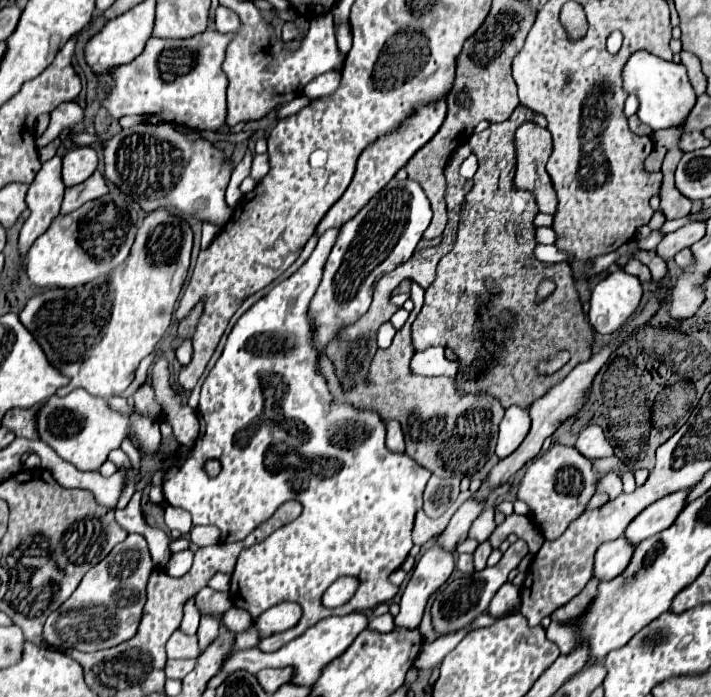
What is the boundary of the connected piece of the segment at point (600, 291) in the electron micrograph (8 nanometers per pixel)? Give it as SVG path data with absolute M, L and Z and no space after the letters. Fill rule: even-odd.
M623 269L595 283L591 293L589 321L597 333L615 333L639 307L641 281Z

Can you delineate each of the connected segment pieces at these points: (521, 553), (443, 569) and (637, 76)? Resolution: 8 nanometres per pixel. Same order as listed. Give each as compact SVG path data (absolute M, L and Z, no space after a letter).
M519 539L517 543L513 543L513 545L505 551L505 555L501 557L501 561L499 561L495 567L485 567L483 571L475 571L475 573L471 573L471 575L465 575L465 577L459 577L459 579L453 579L453 581L445 583L445 585L439 589L435 601L433 601L431 609L429 609L433 629L435 629L439 635L449 635L449 633L455 633L455 631L459 631L459 629L469 627L481 613L487 611L487 607L489 607L491 599L495 597L495 593L497 593L499 587L507 581L509 571L513 571L513 569L519 565L519 561L521 561L527 553L529 553L527 543L525 543L523 539Z
M437 545L425 551L419 563L415 565L413 575L403 591L401 611L395 617L395 625L415 629L421 623L421 617L431 593L435 593L449 579L453 569L455 569L455 563L451 553L439 549Z
M635 51L625 67L623 67L623 89L639 99L639 111L637 117L649 125L653 131L667 129L673 125L681 125L687 117L687 113L695 105L695 91L689 83L687 69L683 63L659 59L657 55L651 55L649 51Z

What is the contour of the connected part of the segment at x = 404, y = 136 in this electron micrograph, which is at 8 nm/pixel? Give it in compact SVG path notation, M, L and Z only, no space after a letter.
M441 99L439 103L435 105L427 105L427 107L419 107L415 111L415 115L411 119L407 119L407 123L401 125L399 131L391 133L391 135L385 135L381 139L377 139L373 145L367 147L367 151L361 153L359 161L357 161L357 171L355 171L355 177L351 181L351 185L347 187L347 191L339 197L339 201L327 211L327 215L321 219L321 223L317 225L317 231L315 235L321 237L327 229L333 229L333 227L341 227L343 223L347 223L353 215L357 215L371 199L373 195L377 195L393 177L395 173L439 131L443 119L445 119L445 99Z

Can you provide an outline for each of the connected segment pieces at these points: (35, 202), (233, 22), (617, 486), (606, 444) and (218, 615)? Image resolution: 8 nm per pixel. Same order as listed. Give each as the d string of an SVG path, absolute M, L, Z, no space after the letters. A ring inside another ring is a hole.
M55 155L53 159L45 161L35 175L27 191L27 205L29 205L29 219L25 221L21 235L19 235L19 253L25 255L27 247L47 231L53 217L59 215L61 199L63 199L63 179L61 179L61 157Z
M219 5L217 13L215 13L216 30L221 33L231 33L237 31L243 23L239 19L239 15L235 15L235 11L231 11L229 7Z
M615 471L605 473L597 481L597 493L605 493L605 495L609 495L609 499L619 497L623 493L623 479L621 479L621 475L617 475Z
M587 425L575 447L587 457L587 459L597 459L597 457L611 457L615 455L615 447L611 445L609 437L605 435L605 431L599 425Z
M209 587L201 589L195 597L195 607L199 607L201 615L211 615L213 619L219 619L223 625L223 615L233 607L229 593L219 593Z

